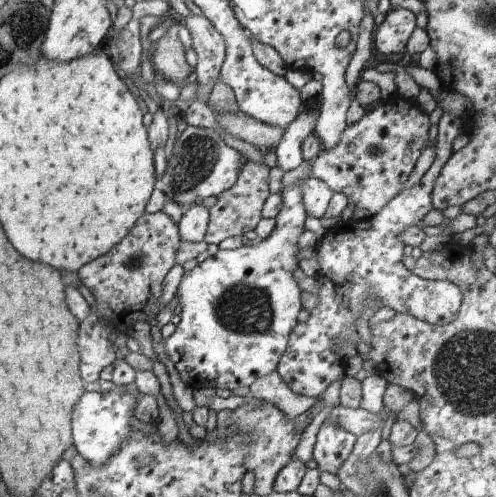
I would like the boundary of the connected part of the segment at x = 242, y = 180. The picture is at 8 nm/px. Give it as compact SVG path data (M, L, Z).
M246 161L238 180L224 192L216 196L216 204L209 210L209 223L205 234L206 244L217 244L229 236L244 236L246 232L255 230L256 225L262 220L262 209L268 196L269 168L258 162Z

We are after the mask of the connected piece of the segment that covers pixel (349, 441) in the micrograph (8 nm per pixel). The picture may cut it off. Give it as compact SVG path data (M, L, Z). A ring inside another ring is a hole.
M326 422L317 434L313 458L323 476L328 473L338 475L338 470L350 456L357 436L340 430L336 422Z

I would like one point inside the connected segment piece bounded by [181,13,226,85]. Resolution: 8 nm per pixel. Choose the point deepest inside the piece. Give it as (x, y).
(210, 46)

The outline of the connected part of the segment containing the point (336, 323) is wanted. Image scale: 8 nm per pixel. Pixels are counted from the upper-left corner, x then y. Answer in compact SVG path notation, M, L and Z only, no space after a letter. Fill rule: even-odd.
M444 112L440 118L438 125L438 138L436 144L436 158L429 170L421 178L420 184L415 184L396 194L378 214L374 214L368 220L356 221L354 218L348 221L338 222L334 227L330 227L324 233L324 236L318 240L318 272L315 274L316 282L318 282L318 304L310 311L310 318L306 322L297 322L292 330L288 346L282 356L280 362L276 366L278 374L284 378L284 382L288 384L288 388L292 392L307 398L316 400L318 396L322 396L324 391L332 382L340 380L345 376L346 361L340 360L334 346L340 346L344 342L356 344L358 338L358 330L356 322L362 314L362 310L370 304L372 298L378 298L381 306L393 308L398 313L406 313L412 315L418 320L429 322L438 326L450 324L456 320L462 304L462 291L456 284L446 280L428 280L420 278L418 275L412 274L402 258L404 258L404 246L398 236L410 228L416 226L418 222L424 220L424 216L433 208L432 191L438 175L446 161L452 156L454 151L452 148L453 140L464 131L464 120L462 117L454 118L450 112Z

